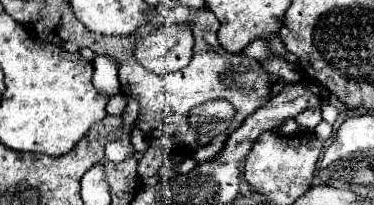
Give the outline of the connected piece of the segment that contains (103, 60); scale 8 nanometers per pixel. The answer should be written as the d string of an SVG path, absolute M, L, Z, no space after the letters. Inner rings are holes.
M94 55L94 85L102 91L102 93L108 93L110 97L120 93L120 79L118 79L118 61L110 55Z

